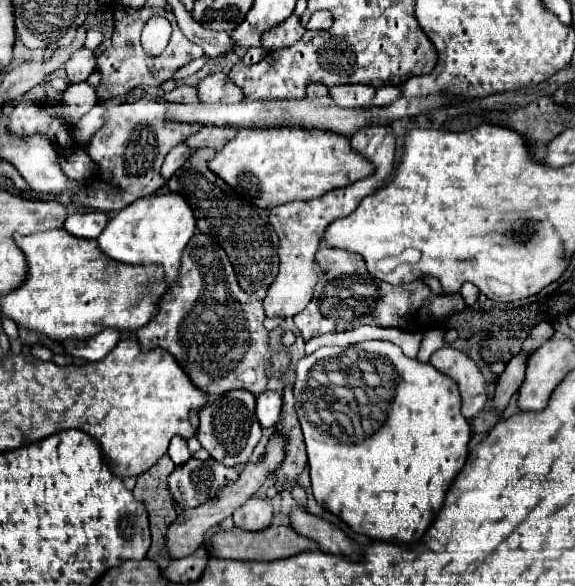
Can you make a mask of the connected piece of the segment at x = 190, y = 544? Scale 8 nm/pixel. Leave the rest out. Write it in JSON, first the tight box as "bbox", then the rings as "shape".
{"bbox":[167,432,285,558],"shape":[[[275,432],[273,436],[269,436],[269,442],[265,446],[265,454],[261,456],[261,460],[255,464],[247,464],[241,472],[241,476],[237,478],[237,482],[225,486],[223,490],[219,490],[219,494],[211,500],[207,500],[205,504],[193,508],[193,510],[185,510],[181,516],[177,516],[177,520],[167,528],[167,550],[171,554],[171,558],[183,558],[183,556],[189,556],[191,552],[195,552],[199,546],[203,546],[205,538],[207,538],[207,532],[221,524],[227,516],[231,516],[239,506],[243,506],[251,496],[257,494],[257,490],[263,486],[263,482],[267,480],[267,476],[271,476],[277,466],[283,462],[285,458],[285,448],[283,448],[283,434]]]}

